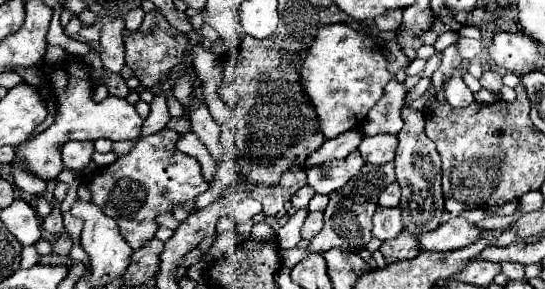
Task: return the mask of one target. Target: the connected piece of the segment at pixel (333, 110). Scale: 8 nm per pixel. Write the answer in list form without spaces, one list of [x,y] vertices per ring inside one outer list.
[[[324,25],[308,49],[300,69],[304,89],[316,109],[320,131],[332,139],[366,119],[366,113],[382,97],[384,87],[392,81],[384,51],[368,37],[348,25]]]

